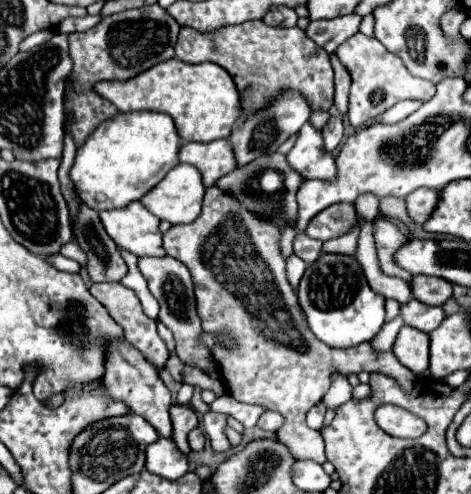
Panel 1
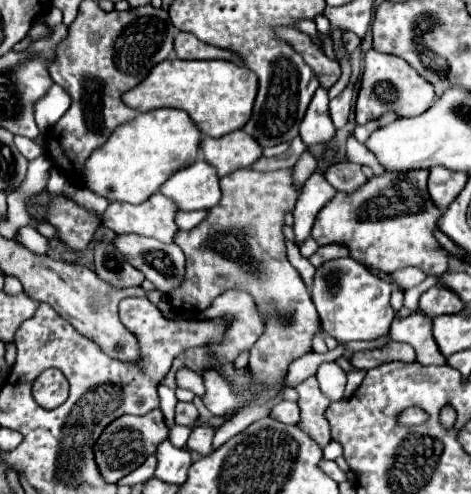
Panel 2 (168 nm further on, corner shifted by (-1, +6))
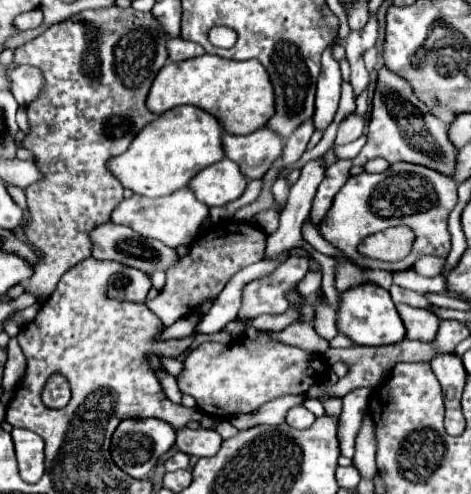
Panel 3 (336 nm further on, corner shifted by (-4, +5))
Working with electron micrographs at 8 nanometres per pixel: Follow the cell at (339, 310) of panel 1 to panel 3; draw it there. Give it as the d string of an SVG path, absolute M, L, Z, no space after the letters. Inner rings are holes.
M358 285L342 293L342 305L338 311L338 329L356 341L356 345L390 345L406 339L406 327L390 299L390 293L378 285Z

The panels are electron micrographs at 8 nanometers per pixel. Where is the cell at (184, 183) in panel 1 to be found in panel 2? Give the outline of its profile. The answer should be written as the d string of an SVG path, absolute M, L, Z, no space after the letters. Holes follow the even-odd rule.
M197 160L189 168L173 174L159 192L173 200L183 212L209 210L221 198L217 172L203 160Z

